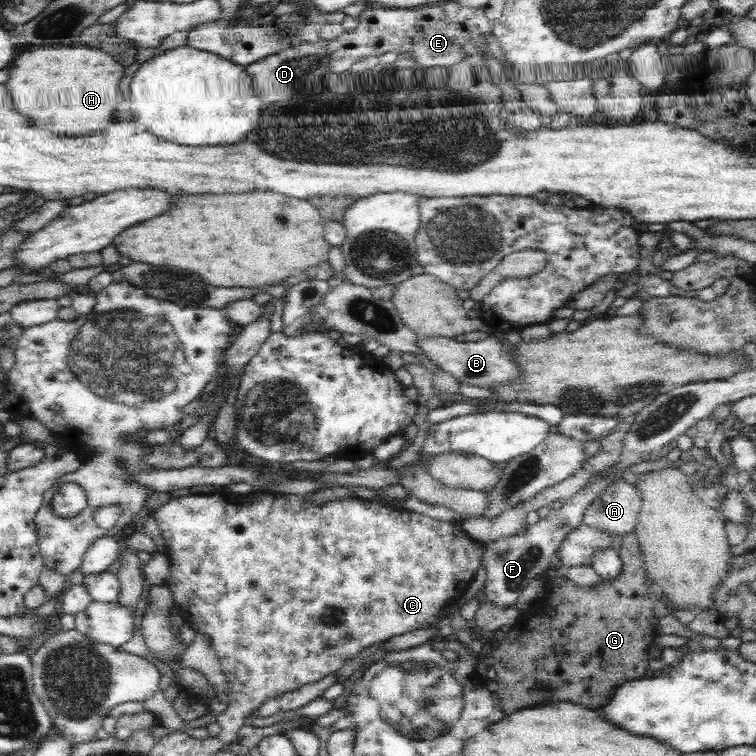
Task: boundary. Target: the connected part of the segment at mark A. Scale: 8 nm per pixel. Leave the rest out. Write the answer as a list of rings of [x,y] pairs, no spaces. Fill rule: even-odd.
[[[616,480],[584,509],[581,522],[608,536],[633,532],[642,496],[630,483]]]

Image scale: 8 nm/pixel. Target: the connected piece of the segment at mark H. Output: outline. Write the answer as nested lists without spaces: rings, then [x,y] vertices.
[[[34,45],[32,50],[13,58],[5,70],[8,72],[5,88],[10,91],[13,109],[28,117],[32,124],[57,135],[77,137],[101,132],[113,120],[113,112],[121,104],[118,84],[124,76],[124,67],[109,54],[81,45],[76,47],[50,48],[50,45]]]

